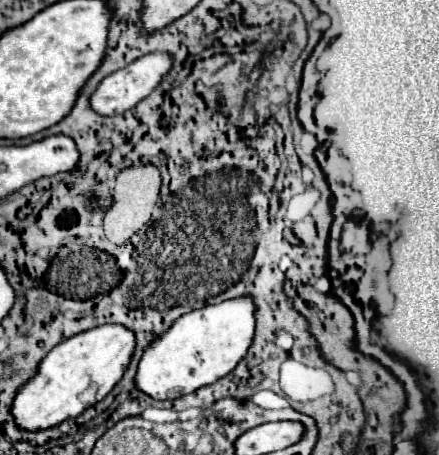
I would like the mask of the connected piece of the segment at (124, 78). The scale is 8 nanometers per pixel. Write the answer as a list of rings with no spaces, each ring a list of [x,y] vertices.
[[[153,52],[137,58],[129,66],[109,74],[103,78],[103,82],[97,86],[95,94],[91,96],[91,108],[103,116],[115,116],[121,114],[129,108],[135,108],[143,98],[147,98],[159,84],[161,80],[173,70],[173,54],[169,52]]]

